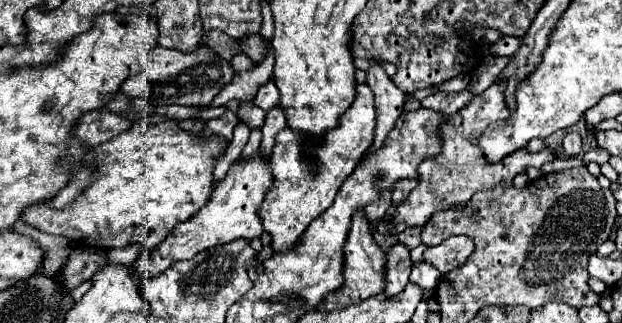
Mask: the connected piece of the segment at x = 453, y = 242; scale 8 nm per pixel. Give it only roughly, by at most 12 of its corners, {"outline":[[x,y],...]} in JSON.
{"outline":[[467,236],[427,248],[423,258],[441,274],[461,266],[473,250]]}

